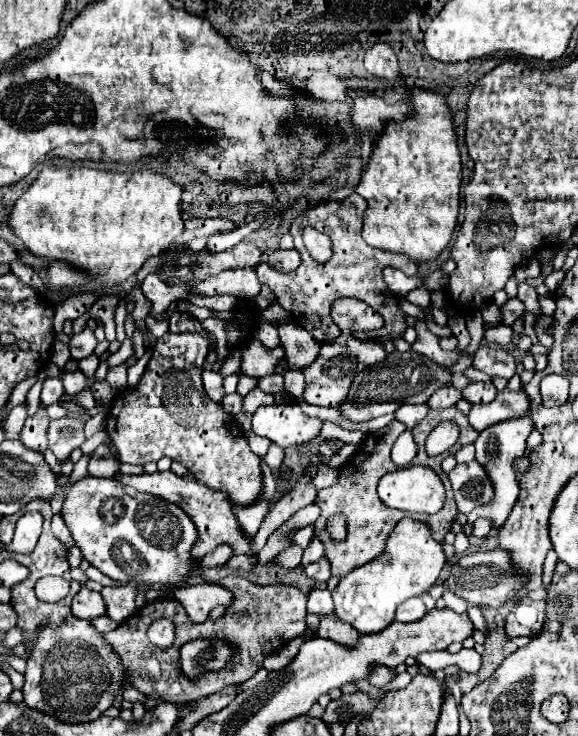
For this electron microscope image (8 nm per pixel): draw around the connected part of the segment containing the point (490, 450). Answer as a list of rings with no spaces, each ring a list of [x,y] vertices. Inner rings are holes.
[[[524,413],[524,417],[508,419],[508,421],[502,421],[502,423],[496,423],[496,425],[492,425],[492,427],[484,429],[484,431],[480,433],[480,437],[474,441],[474,445],[476,445],[476,461],[482,463],[484,469],[488,471],[488,475],[490,475],[490,479],[492,479],[492,483],[494,483],[496,495],[494,495],[494,499],[492,499],[490,505],[478,507],[478,509],[474,509],[474,511],[468,515],[472,521],[478,519],[478,517],[486,517],[492,527],[502,527],[502,525],[504,525],[508,513],[512,511],[512,507],[514,507],[514,503],[516,503],[516,499],[518,499],[518,491],[520,491],[520,489],[518,489],[518,481],[516,481],[516,473],[514,473],[514,469],[512,469],[512,459],[524,455],[524,451],[526,451],[526,437],[530,435],[532,427],[534,427],[534,425],[532,425],[530,415]]]

